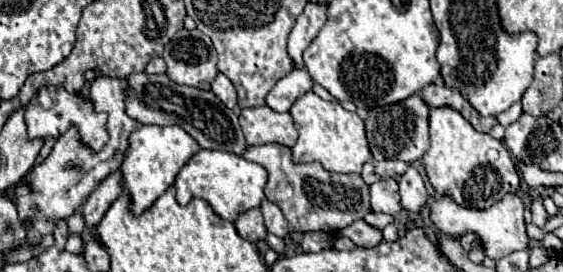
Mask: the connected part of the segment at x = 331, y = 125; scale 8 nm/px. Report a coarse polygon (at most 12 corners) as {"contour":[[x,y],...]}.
{"contour":[[315,92],[289,112],[293,162],[361,174],[365,124]]}

